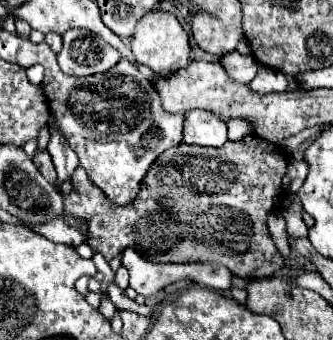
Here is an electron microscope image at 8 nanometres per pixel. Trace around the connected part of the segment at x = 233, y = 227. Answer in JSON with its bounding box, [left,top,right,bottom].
[64,136,286,278]

